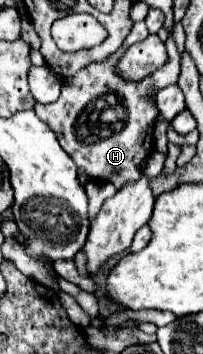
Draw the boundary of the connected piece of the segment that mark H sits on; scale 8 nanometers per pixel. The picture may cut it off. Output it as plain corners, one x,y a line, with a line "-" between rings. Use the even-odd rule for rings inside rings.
107,58
103,62
91,62
87,68
79,70
77,74
63,80
61,96
51,104
35,104
35,114
55,132
61,148
73,158
73,162
85,170
93,178
105,178
121,190
125,184
133,184
141,178
139,164
147,158
149,150
153,148
153,124
159,116
155,102
147,98
151,82
153,94
159,88
177,82
179,74
153,74
139,84
127,84
123,78
115,74
117,58
-
107,94
115,94
121,98
121,106
125,110
125,122
119,132
115,126
91,126
91,108
95,102

